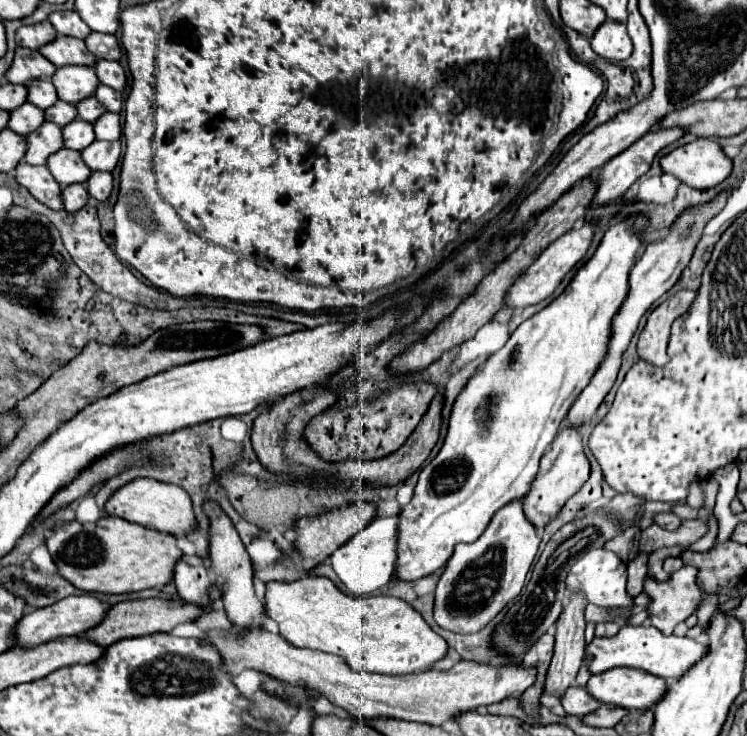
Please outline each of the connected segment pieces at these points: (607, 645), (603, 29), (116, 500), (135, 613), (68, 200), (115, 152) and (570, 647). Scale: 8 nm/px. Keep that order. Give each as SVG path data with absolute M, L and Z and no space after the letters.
M623 625L615 637L609 637L609 639L595 637L587 645L587 649L591 655L591 663L589 663L591 673L605 673L615 667L631 667L631 669L641 669L645 673L651 673L655 677L663 677L667 681L681 679L709 651L709 647L701 641L695 641L689 637L675 637L675 635L665 637L659 629L643 627L643 625L639 627Z
M605 19L605 23L599 25L599 29L593 33L591 47L597 55L609 61L623 61L633 51L625 23L611 21L611 19Z
M137 477L129 483L125 483L123 487L119 487L105 503L105 511L109 515L127 519L131 523L139 523L143 527L149 529L157 529L157 531L165 531L165 533L173 533L173 535L185 535L195 527L195 517L193 517L193 509L191 509L191 499L187 495L187 491L183 491L177 485L169 485L169 483L161 483L157 479L149 479L149 477Z
M137 599L137 601L123 601L123 603L117 603L117 605L113 605L107 613L105 613L105 617L103 617L103 621L99 623L99 625L95 625L95 627L91 627L89 631L85 631L83 635L79 635L79 637L83 637L83 639L89 639L89 641L93 641L93 643L97 643L97 645L101 645L103 649L105 647L109 647L111 643L115 643L115 641L119 641L119 639L127 639L127 637L141 637L141 635L151 635L151 633L159 633L159 631L173 631L173 627L175 625L179 625L179 623L187 623L187 621L193 621L195 617L199 617L201 615L201 609L197 609L197 605L189 605L189 603L185 603L185 601L181 601L181 599L177 599L177 601L163 601L163 599Z
M73 183L73 185L67 185L67 187L61 189L61 197L63 197L63 205L65 205L67 211L77 211L85 205L89 195L87 195L83 185Z
M93 141L87 149L81 151L81 155L89 169L113 171L121 155L121 141Z
M571 595L569 605L563 609L555 629L555 653L547 671L545 693L559 697L569 685L575 683L581 659L585 655L585 609L587 601L581 595Z

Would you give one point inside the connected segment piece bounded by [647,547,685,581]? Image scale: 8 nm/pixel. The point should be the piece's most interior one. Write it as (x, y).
(655, 559)

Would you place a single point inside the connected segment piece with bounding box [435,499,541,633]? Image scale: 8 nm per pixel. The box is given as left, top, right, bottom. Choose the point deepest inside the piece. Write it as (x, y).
(480, 578)

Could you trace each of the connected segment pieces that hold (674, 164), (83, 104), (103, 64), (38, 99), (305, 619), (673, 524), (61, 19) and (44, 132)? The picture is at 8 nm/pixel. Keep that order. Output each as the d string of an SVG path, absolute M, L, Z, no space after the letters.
M695 139L659 159L663 173L669 173L695 189L719 185L731 173L731 159L709 139Z
M93 95L87 97L87 99L83 99L83 101L79 101L75 107L79 111L79 119L89 121L89 123L95 123L101 117L101 113L105 111L105 107Z
M99 59L95 65L93 65L99 81L103 85L109 85L113 87L115 91L123 91L125 89L125 71L123 67L117 63L117 61L107 61L107 59Z
M31 79L27 83L27 89L29 89L27 101L37 105L39 109L47 109L57 101L55 87L53 87L53 83L49 79Z
M301 575L295 581L269 581L265 593L265 611L279 623L279 633L297 647L315 649L331 655L339 655L351 669L365 673L415 673L427 669L447 653L447 643L439 637L425 619L403 599L395 597L357 597L347 595L335 587L329 577Z
M657 513L657 515L653 517L653 521L655 521L655 525L661 525L661 527L665 527L665 529L669 529L669 531L677 529L679 523L681 523L681 519L679 519L677 515L673 515L673 513Z
M55 11L49 15L49 21L59 35L71 35L71 37L85 39L91 33L91 29L85 25L85 21L81 21L77 11Z
M45 121L37 131L27 135L25 161L31 165L45 165L47 157L63 147L61 127Z

